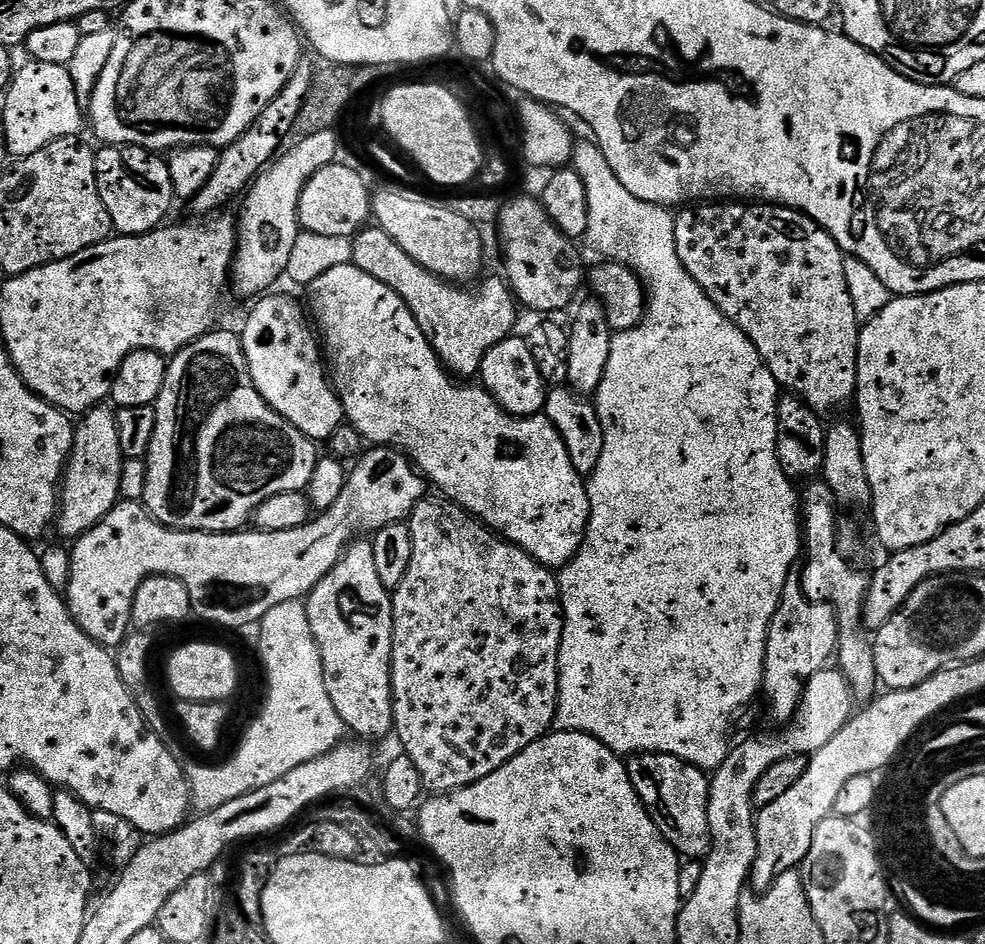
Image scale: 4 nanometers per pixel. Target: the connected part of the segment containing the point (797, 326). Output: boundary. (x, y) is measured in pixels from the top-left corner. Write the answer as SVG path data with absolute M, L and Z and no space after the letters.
M704 202L699 206L688 206L675 213L676 225L674 226L674 242L678 246L678 258L682 258L682 266L702 286L702 290L754 342L762 362L774 374L776 383L780 385L785 393L799 396L813 412L825 414L840 408L844 403L851 401L856 394L856 379L858 378L858 342L860 341L860 329L862 322L854 314L854 302L850 302L850 290L846 286L846 274L844 273L844 262L846 254L834 242L826 229L813 222L803 212L795 212L793 208L782 208L775 204L763 202Z

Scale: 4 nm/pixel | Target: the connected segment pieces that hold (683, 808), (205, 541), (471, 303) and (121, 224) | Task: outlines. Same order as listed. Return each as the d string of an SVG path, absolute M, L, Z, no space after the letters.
M641 752L627 761L628 777L642 802L642 806L650 814L654 826L671 842L673 850L684 858L703 858L710 847L708 839L708 786L709 777L693 764L685 764L683 760L670 754L657 752Z
M372 446L351 465L342 498L338 498L334 506L294 530L183 532L181 528L168 528L158 523L143 503L128 500L117 502L100 524L75 537L73 544L76 545L71 545L72 561L66 589L68 613L94 642L109 650L116 650L133 627L132 603L134 594L138 594L138 586L142 586L142 582L149 580L151 576L169 576L186 586L195 619L217 624L220 628L259 625L266 610L282 602L307 597L314 586L318 586L318 582L322 582L322 578L326 578L326 574L334 570L337 562L344 557L344 549L357 539L358 534L374 534L391 524L407 521L414 506L419 500L425 499L424 488L426 489L424 477L418 474L413 461L403 452L387 446Z
M368 226L356 233L352 240L352 263L358 270L362 270L366 274L378 278L378 282L390 286L390 290L394 290L394 294L398 294L398 298L402 298L402 302L406 302L406 306L410 310L410 314L414 314L422 334L435 350L436 357L449 373L455 374L457 377L475 377L482 366L482 358L486 358L486 350L490 350L490 346L494 346L500 340L505 340L507 336L511 336L517 331L518 301L511 288L508 287L507 279L501 278L499 275L497 275L498 277L486 277L487 275L485 275L475 286L461 286L459 283L443 280L442 277L426 270L418 262L414 262L414 258L410 258L410 254L406 254L406 250L402 250L402 246L398 246L398 242L394 242L390 238L390 234L386 234L378 226Z
M101 147L96 152L96 181L102 206L106 206L106 214L110 214L113 229L122 236L141 236L153 232L165 223L164 215L171 210L172 204L174 205L167 159L163 155L147 152L145 148Z

